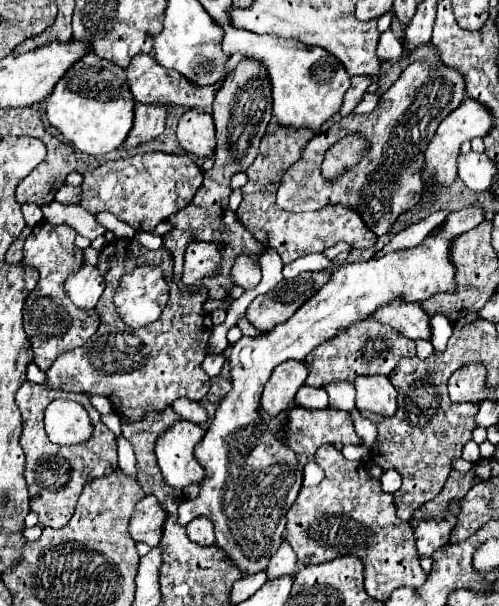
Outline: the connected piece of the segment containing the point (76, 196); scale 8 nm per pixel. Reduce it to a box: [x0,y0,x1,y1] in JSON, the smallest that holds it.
[56,185,82,203]

